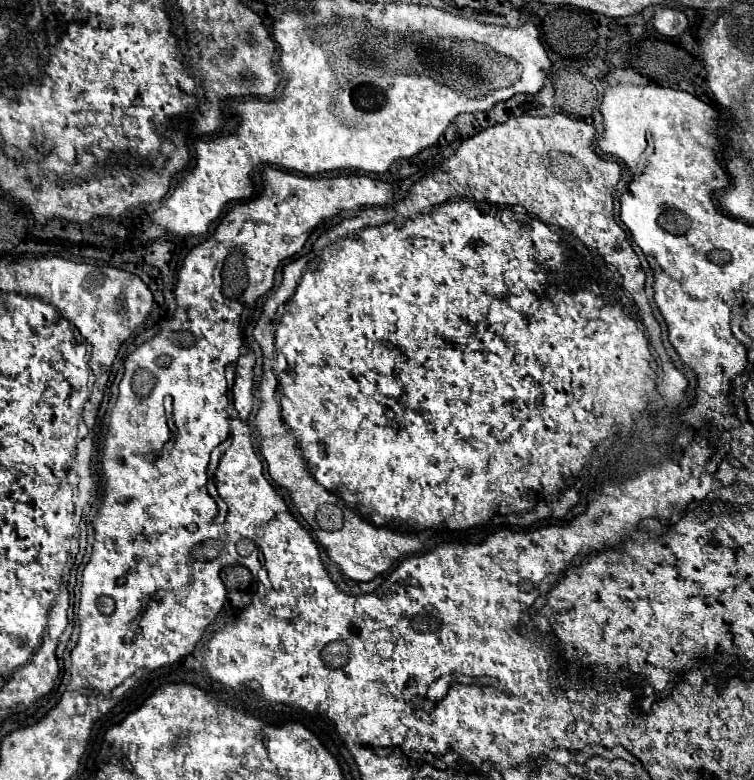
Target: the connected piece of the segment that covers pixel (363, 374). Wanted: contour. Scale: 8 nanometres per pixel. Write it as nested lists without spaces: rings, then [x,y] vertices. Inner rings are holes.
[[[562,113],[548,115],[548,117],[532,117],[532,115],[512,117],[512,119],[508,119],[506,123],[500,123],[500,125],[494,125],[494,127],[480,131],[480,133],[475,134],[473,137],[463,140],[462,145],[456,149],[456,153],[454,153],[450,159],[446,159],[442,167],[438,167],[436,171],[427,174],[427,178],[422,177],[418,180],[417,183],[411,187],[410,191],[408,191],[408,197],[404,197],[400,203],[390,205],[390,207],[386,205],[386,207],[366,209],[366,211],[360,215],[360,227],[364,227],[364,225],[378,225],[378,227],[364,227],[364,229],[356,231],[356,233],[350,235],[350,237],[344,237],[344,239],[338,239],[338,241],[330,243],[330,245],[322,251],[320,261],[318,261],[316,265],[312,265],[312,267],[304,273],[304,277],[302,277],[298,289],[296,289],[298,273],[294,271],[294,265],[288,265],[288,267],[284,269],[284,281],[282,281],[282,285],[280,285],[278,291],[272,293],[272,295],[268,297],[268,301],[264,303],[262,315],[260,315],[260,319],[258,319],[256,327],[254,327],[254,339],[256,339],[256,343],[260,345],[262,355],[264,355],[264,365],[262,365],[262,371],[264,371],[264,373],[262,373],[262,379],[260,379],[260,383],[258,383],[260,409],[258,409],[258,413],[256,413],[256,427],[258,427],[260,437],[262,437],[262,439],[260,439],[260,453],[262,453],[262,457],[264,457],[266,463],[268,463],[268,473],[270,473],[270,477],[272,477],[280,487],[286,487],[286,489],[290,491],[290,497],[292,497],[294,507],[296,507],[296,509],[300,511],[300,515],[306,519],[306,523],[308,523],[310,529],[314,531],[316,539],[318,539],[320,545],[326,549],[328,557],[340,567],[340,571],[342,571],[348,579],[354,579],[354,581],[372,581],[376,575],[380,575],[382,571],[386,571],[396,559],[400,559],[400,557],[404,557],[404,555],[408,555],[408,553],[416,553],[416,551],[422,549],[422,543],[420,543],[418,537],[414,537],[414,535],[398,535],[398,533],[412,533],[412,531],[416,531],[416,529],[438,527],[438,525],[446,525],[448,529],[470,529],[470,527],[474,527],[474,525],[480,525],[480,523],[492,519],[494,513],[506,515],[506,513],[518,513],[518,511],[532,511],[532,509],[536,507],[536,503],[538,503],[538,501],[528,501],[532,493],[538,495],[540,499],[554,499],[554,501],[556,501],[556,499],[560,497],[560,493],[566,489],[566,481],[564,481],[564,479],[568,479],[568,487],[572,487],[572,485],[576,483],[580,471],[582,471],[586,465],[590,465],[590,459],[592,459],[592,455],[594,455],[594,449],[596,449],[596,445],[598,445],[600,441],[604,441],[604,439],[616,435],[616,431],[630,429],[634,423],[637,428],[639,425],[645,428],[646,419],[643,419],[642,415],[646,413],[648,401],[656,395],[656,377],[658,377],[658,373],[656,373],[656,361],[654,361],[654,357],[652,357],[652,353],[650,353],[650,345],[654,347],[654,351],[658,353],[660,359],[670,359],[670,357],[668,357],[668,353],[666,353],[666,349],[664,349],[664,345],[662,345],[660,325],[658,325],[656,317],[652,315],[652,307],[650,307],[650,303],[648,303],[648,299],[646,299],[646,293],[644,293],[644,271],[642,271],[642,267],[640,267],[638,255],[636,255],[634,249],[630,247],[624,229],[620,229],[618,223],[614,221],[612,193],[614,193],[614,189],[616,189],[616,183],[620,181],[620,167],[618,167],[618,163],[608,161],[608,159],[602,159],[600,155],[596,155],[596,153],[592,151],[594,133],[596,133],[594,127],[588,125],[586,121],[582,121],[582,119],[572,119],[572,117],[566,117],[566,115],[562,115]],[[506,205],[522,205],[522,207],[526,207],[526,211],[528,211],[530,215],[528,215],[528,213],[518,213],[518,211],[514,211],[512,207],[506,207]],[[396,215],[414,217],[414,219],[402,219],[402,217],[394,219]],[[602,257],[604,257],[610,265],[614,265],[614,267],[618,269],[618,273],[622,275],[622,285],[624,285],[624,289],[634,297],[634,303],[636,303],[636,305],[632,303],[632,299],[628,297],[628,293],[626,293],[626,291],[622,289],[622,285],[618,283],[616,271],[612,271],[610,265],[608,265]],[[282,303],[286,303],[286,305],[284,305],[284,311],[280,313],[280,317],[278,317],[278,321],[276,321],[276,343],[274,343],[274,313],[276,313],[276,309],[278,309]],[[520,321],[524,321],[526,327],[520,327],[520,325],[518,325]],[[644,327],[646,327],[646,331],[648,331],[650,343],[648,343],[648,339],[646,339]],[[274,345],[276,345],[276,355],[278,355],[276,373],[278,373],[278,379],[280,379],[280,395],[282,395],[282,399],[278,397],[278,379],[276,379],[276,375],[274,375]],[[506,457],[508,457],[508,463],[510,463],[510,471],[504,471],[504,463],[506,463],[504,459],[506,459]],[[340,497],[346,501],[346,505],[348,505],[350,509],[352,509],[352,507],[360,509],[360,515],[362,515],[366,521],[364,521],[362,517],[354,515],[354,511],[350,511],[350,509],[344,505],[344,501],[342,501]]]

